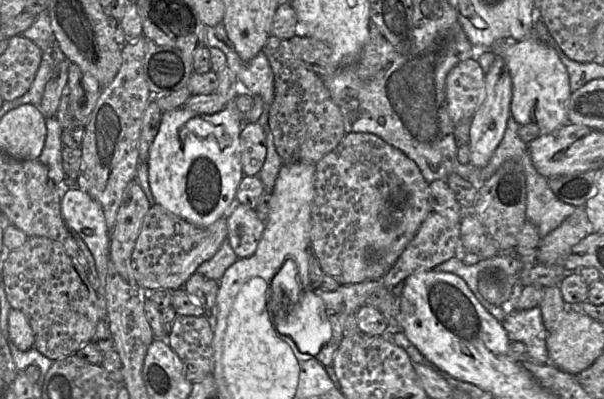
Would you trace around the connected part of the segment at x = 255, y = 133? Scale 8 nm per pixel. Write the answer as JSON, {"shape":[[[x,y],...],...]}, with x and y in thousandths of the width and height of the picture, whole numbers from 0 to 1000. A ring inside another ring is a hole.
{"shape":[[[411,308],[397,331],[401,426],[406,441],[427,441],[442,391],[439,323],[427,308]]]}

